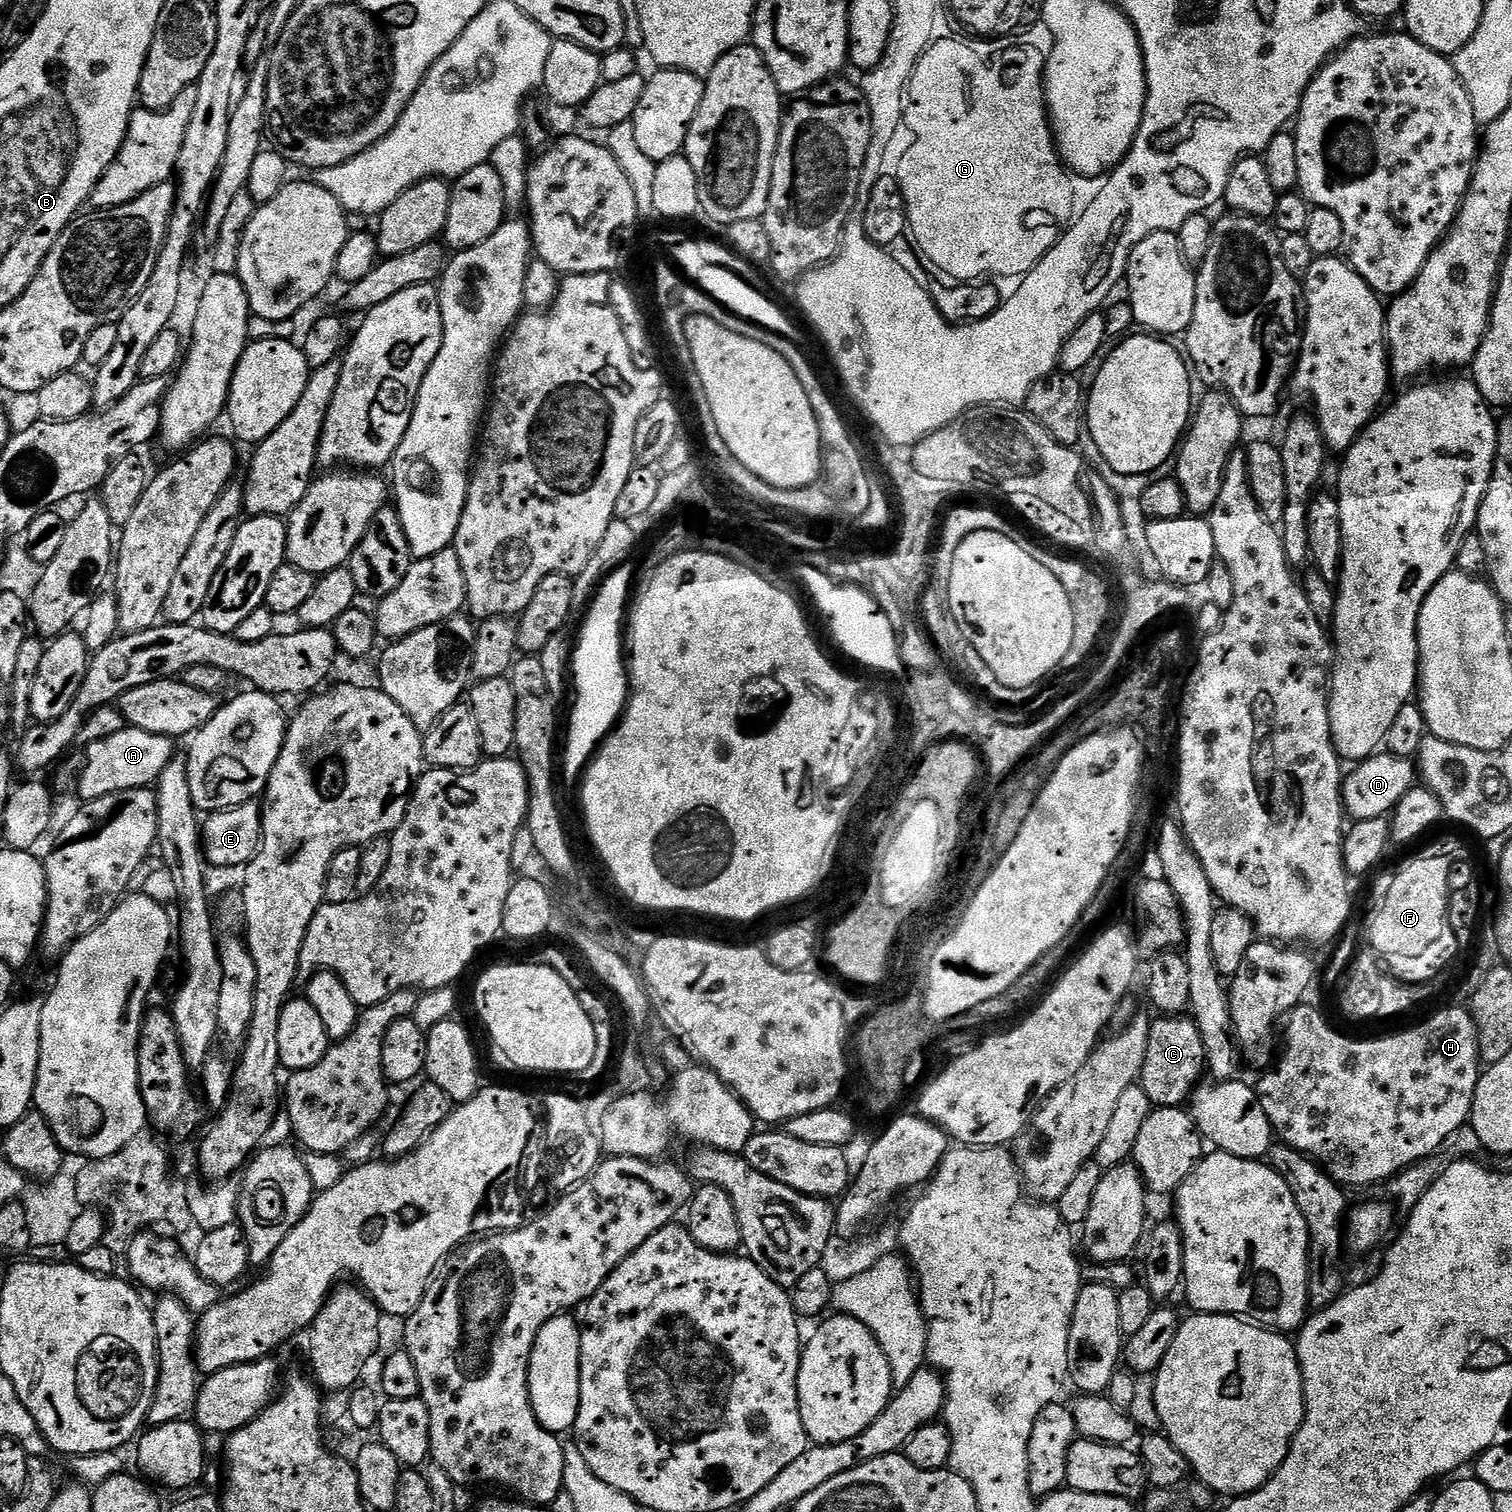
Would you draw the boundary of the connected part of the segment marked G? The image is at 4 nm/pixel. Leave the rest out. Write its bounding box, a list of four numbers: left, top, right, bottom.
[900,28,1074,278]

